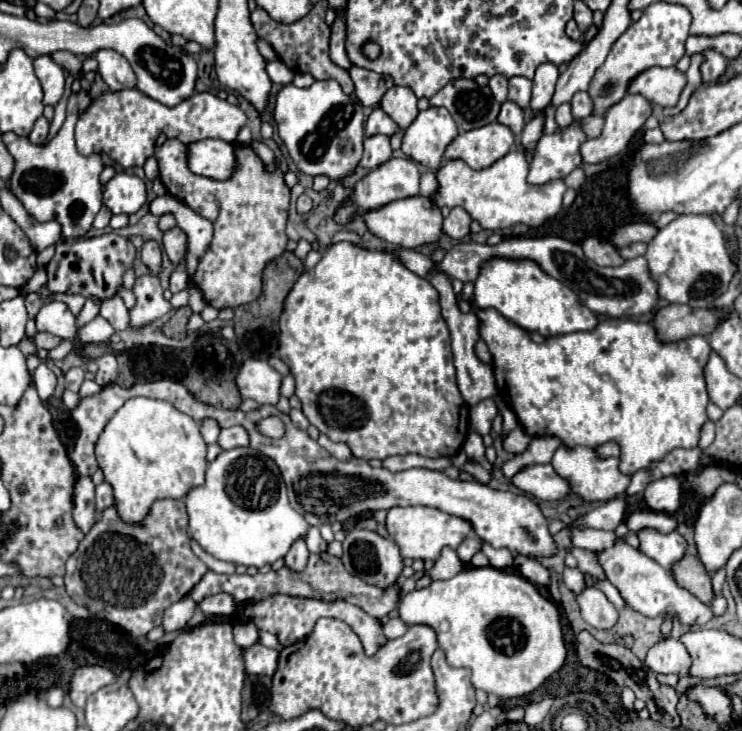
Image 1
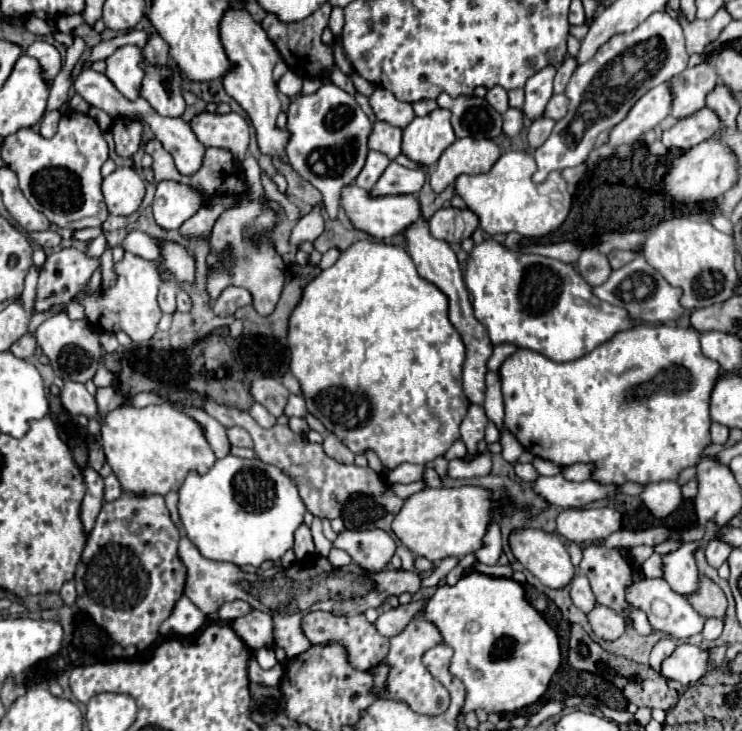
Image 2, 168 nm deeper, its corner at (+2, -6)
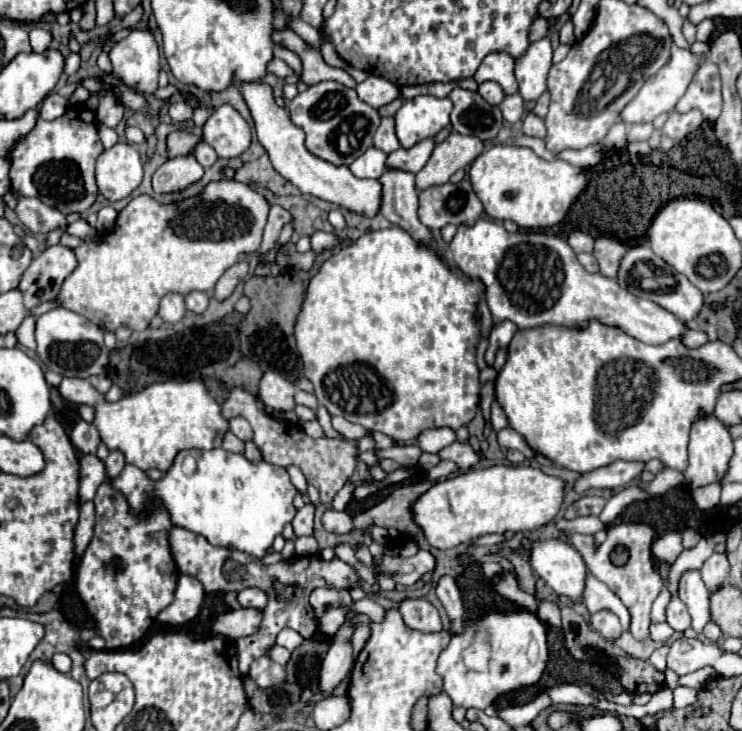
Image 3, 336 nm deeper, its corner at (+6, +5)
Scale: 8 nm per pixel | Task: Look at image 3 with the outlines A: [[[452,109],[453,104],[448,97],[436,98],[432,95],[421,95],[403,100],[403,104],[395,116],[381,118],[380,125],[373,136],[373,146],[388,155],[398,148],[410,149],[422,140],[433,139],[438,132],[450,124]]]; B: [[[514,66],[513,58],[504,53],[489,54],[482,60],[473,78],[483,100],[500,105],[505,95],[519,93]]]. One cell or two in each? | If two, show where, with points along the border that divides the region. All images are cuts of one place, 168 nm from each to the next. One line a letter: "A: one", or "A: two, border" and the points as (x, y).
A: two, border (393, 116), (395, 135), (401, 146)
B: two, border (478, 85), (484, 81), (495, 81), (504, 95)

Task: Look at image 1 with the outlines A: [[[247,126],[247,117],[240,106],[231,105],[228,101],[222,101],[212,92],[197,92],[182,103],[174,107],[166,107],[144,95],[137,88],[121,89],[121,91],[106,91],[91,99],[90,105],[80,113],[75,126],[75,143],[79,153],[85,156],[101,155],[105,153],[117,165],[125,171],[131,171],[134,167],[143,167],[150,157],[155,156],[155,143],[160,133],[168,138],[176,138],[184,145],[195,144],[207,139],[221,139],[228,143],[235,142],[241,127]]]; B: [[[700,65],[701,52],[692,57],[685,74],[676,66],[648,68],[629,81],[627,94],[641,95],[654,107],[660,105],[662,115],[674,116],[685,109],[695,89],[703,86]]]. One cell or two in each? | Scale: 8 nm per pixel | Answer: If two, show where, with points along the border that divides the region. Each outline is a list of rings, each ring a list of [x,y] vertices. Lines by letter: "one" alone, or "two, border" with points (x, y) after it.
A: one
B: two, border (685, 73), (686, 83), (678, 95), (677, 103), (674, 106), (661, 109)

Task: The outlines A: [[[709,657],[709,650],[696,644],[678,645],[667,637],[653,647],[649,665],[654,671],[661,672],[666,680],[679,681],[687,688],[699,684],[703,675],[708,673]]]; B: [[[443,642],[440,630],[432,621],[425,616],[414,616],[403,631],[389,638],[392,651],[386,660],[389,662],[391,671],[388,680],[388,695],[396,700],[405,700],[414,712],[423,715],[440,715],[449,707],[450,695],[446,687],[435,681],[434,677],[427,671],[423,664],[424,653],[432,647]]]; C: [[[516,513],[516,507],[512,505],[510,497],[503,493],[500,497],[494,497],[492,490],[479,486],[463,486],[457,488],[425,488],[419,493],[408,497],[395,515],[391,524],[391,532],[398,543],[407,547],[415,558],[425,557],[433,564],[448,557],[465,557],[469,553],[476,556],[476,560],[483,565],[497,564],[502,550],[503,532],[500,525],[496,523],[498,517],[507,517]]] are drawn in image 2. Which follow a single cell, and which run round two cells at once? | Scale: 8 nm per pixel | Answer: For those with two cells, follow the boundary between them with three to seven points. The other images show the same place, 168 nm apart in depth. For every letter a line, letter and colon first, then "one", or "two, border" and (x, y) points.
A: two, border (678, 645), (662, 662), (661, 671)
B: one
C: two, border (495, 523), (486, 531), (483, 544), (475, 553)

